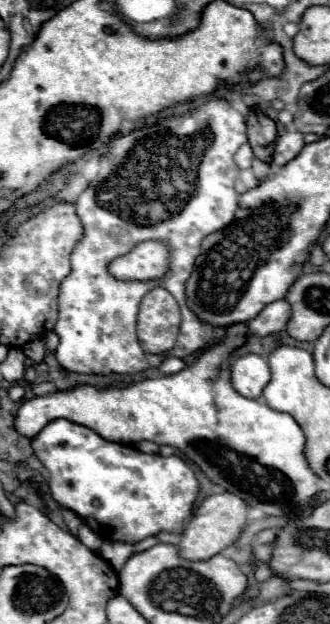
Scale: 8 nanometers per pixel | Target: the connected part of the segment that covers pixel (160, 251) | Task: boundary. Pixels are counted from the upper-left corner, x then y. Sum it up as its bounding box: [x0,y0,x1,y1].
[107,241,169,281]

